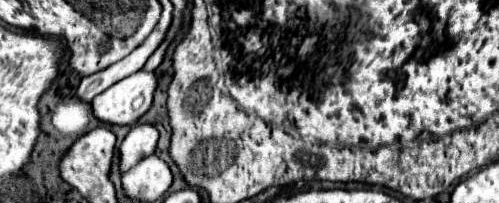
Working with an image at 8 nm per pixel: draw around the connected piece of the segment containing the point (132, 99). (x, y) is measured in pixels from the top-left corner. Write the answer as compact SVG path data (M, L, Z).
M140 70L98 94L92 100L94 116L108 124L134 124L152 106L156 88L158 76Z

